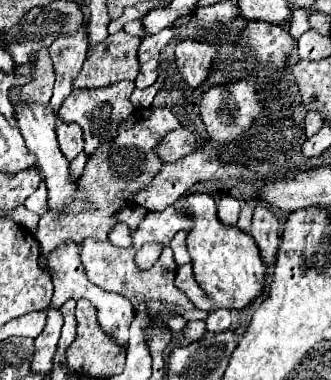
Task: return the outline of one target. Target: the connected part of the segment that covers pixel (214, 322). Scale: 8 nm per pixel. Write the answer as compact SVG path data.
M226 308L210 312L206 318L206 330L208 332L224 332L230 326L232 326L232 312Z

